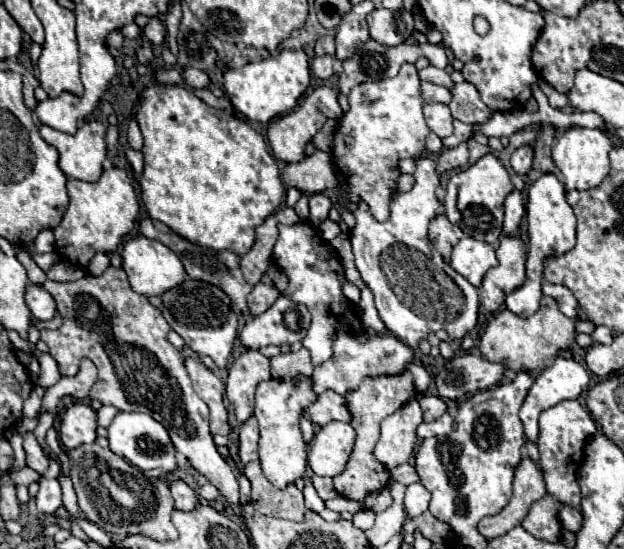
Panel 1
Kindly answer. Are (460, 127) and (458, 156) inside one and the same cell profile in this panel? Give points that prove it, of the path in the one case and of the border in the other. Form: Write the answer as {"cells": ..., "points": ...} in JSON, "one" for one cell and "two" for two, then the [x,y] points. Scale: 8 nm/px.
{"cells":"two","points":[[443,147],[453,148],[458,146],[458,144],[461,144],[462,142],[467,142]]}

